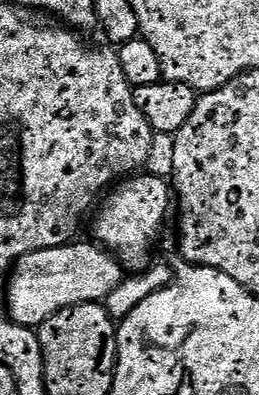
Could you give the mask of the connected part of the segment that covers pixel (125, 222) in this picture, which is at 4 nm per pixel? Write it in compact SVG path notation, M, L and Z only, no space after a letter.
M148 172L124 179L102 201L95 222L94 237L124 263L139 262L158 238L170 202L172 204L173 194L166 179Z

